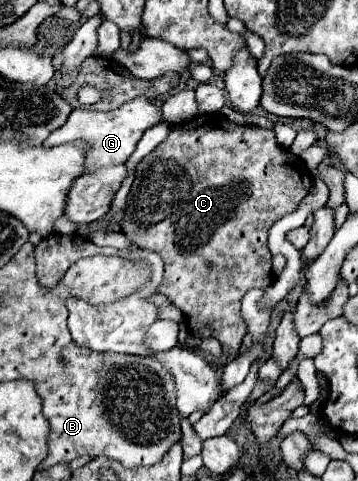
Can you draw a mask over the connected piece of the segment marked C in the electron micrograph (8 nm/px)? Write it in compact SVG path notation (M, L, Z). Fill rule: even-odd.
M223 114L197 116L171 126L169 136L139 162L127 196L121 230L133 244L161 254L165 278L159 294L183 310L189 332L197 338L217 338L225 354L237 354L247 334L247 324L239 312L241 298L247 290L267 288L275 280L267 232L273 222L297 208L311 184L313 178L303 160L277 144L273 130L239 126Z

